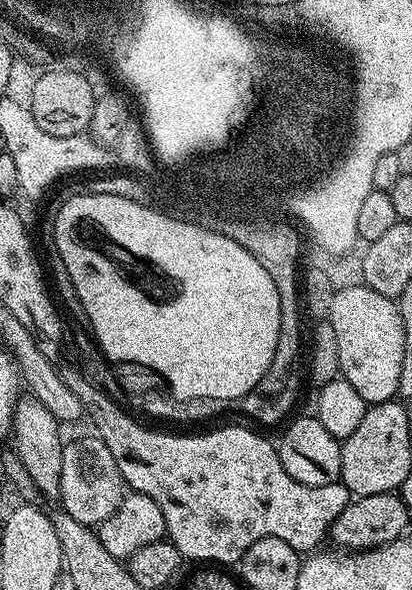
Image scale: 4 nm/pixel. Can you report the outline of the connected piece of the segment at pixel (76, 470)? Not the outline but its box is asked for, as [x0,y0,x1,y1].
[58,435,126,527]

